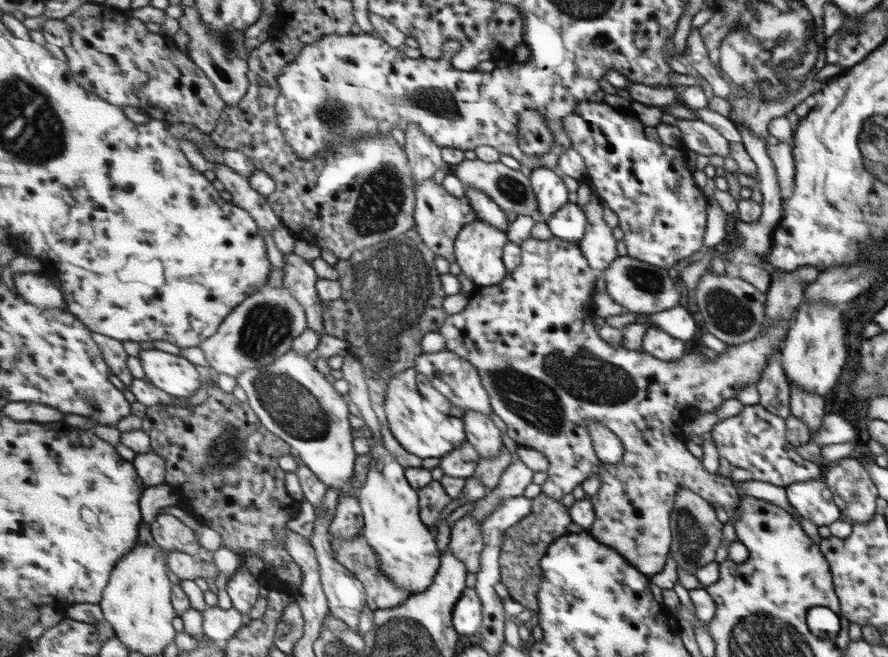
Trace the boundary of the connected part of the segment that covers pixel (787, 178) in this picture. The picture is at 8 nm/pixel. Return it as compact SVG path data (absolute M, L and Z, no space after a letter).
M767 141L766 151L773 163L779 194L787 198L794 189L795 168L791 154L792 142Z

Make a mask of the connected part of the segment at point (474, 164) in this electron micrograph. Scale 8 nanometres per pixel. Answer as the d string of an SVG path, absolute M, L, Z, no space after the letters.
M465 159L456 166L454 172L467 188L476 188L489 195L506 213L515 212L517 215L524 214L532 216L535 220L541 219L541 212L538 209L538 195L535 194L534 186L530 177L525 176L521 170L513 170L500 161L496 163L483 162L483 160Z

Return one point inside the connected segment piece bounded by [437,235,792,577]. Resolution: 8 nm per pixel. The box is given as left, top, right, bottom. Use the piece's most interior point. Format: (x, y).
(547, 371)

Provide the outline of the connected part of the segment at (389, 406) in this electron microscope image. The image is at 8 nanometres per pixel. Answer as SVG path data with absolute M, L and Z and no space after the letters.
M413 367L404 370L391 380L384 406L385 414L394 438L407 453L420 459L437 458L441 460L443 456L461 448L461 444L468 442L466 422L463 417L457 418L442 414L421 395L417 388L417 374L419 373L416 367Z

